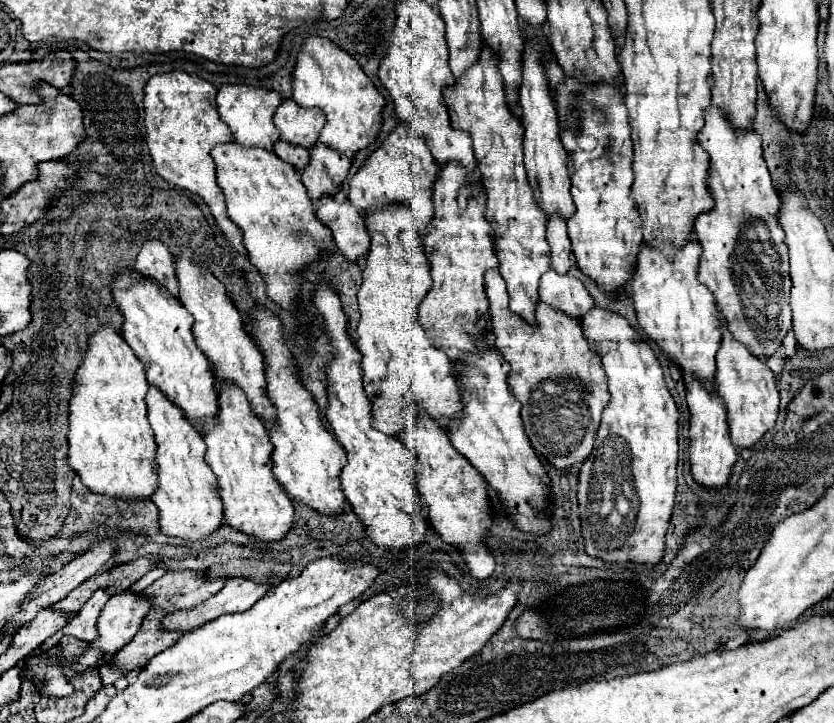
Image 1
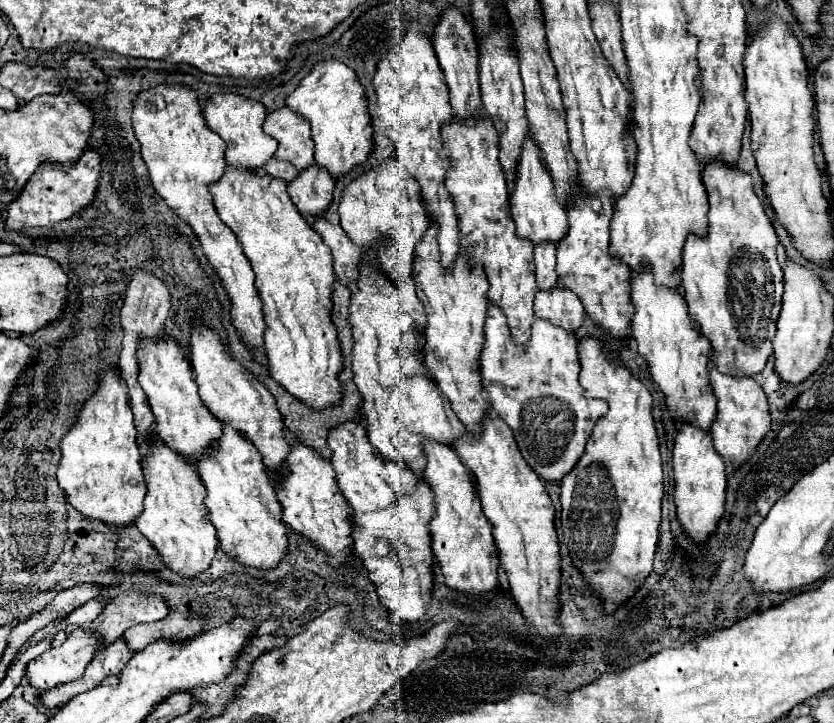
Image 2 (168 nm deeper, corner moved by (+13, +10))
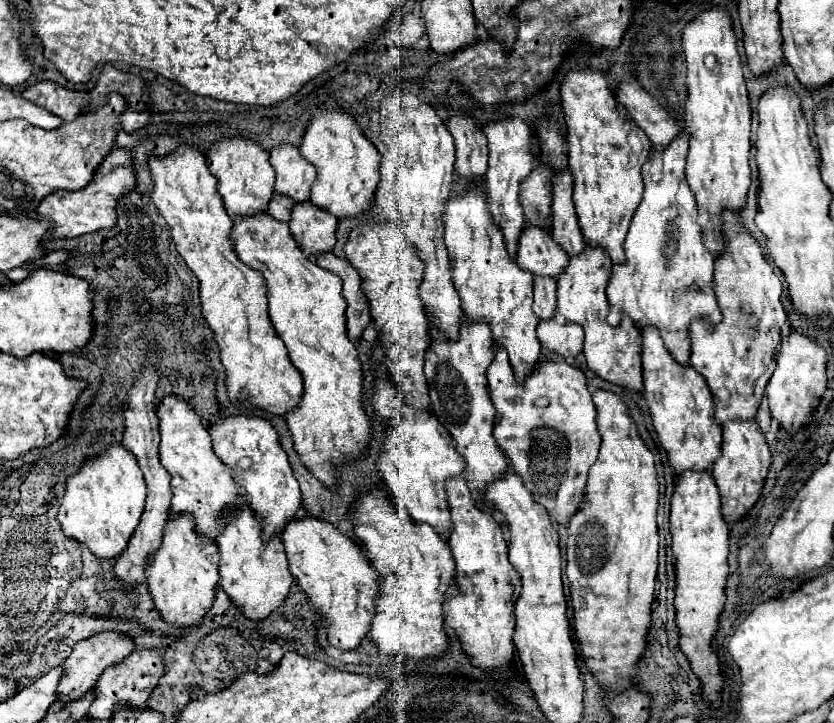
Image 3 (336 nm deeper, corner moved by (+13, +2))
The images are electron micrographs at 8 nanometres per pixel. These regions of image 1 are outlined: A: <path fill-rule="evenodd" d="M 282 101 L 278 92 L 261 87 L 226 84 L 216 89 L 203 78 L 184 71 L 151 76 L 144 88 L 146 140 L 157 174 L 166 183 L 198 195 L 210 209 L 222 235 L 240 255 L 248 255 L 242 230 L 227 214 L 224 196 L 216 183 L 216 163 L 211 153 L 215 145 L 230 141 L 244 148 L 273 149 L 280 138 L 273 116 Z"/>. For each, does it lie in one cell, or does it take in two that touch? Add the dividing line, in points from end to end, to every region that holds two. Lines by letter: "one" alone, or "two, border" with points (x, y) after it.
A: two, border (218, 89), (215, 98), (218, 117), (230, 130), (233, 140)

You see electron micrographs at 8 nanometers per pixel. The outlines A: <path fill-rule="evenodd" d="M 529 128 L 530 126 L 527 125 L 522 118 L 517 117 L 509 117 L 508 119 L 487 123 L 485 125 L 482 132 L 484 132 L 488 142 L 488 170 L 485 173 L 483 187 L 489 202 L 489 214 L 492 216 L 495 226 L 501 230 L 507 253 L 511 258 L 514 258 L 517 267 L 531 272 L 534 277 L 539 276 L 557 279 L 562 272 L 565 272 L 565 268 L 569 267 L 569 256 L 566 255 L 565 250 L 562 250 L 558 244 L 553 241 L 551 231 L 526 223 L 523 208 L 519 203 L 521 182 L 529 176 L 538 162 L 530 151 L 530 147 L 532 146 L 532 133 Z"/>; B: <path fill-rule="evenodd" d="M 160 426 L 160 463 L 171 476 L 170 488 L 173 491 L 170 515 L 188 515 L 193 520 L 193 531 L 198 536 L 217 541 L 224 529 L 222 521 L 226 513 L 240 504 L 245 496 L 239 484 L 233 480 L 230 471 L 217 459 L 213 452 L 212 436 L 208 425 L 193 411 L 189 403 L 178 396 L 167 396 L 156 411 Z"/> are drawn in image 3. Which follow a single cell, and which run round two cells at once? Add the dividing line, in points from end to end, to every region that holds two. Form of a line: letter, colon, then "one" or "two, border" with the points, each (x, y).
A: two, border (526, 223), (519, 234), (515, 259)
B: one

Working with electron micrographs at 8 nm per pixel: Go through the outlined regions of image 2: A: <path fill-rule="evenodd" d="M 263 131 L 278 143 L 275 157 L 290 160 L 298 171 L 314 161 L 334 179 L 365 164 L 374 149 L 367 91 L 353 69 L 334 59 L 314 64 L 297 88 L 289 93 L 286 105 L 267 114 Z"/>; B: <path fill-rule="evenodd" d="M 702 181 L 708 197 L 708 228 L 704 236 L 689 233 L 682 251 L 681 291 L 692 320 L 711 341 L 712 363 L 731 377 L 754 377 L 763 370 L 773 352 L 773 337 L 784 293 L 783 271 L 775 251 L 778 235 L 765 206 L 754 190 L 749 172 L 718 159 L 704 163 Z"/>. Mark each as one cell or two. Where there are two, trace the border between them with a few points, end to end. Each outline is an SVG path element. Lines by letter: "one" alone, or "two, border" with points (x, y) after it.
A: two, border (286, 104), (289, 108), (300, 113), (309, 122), (314, 160)
B: one

